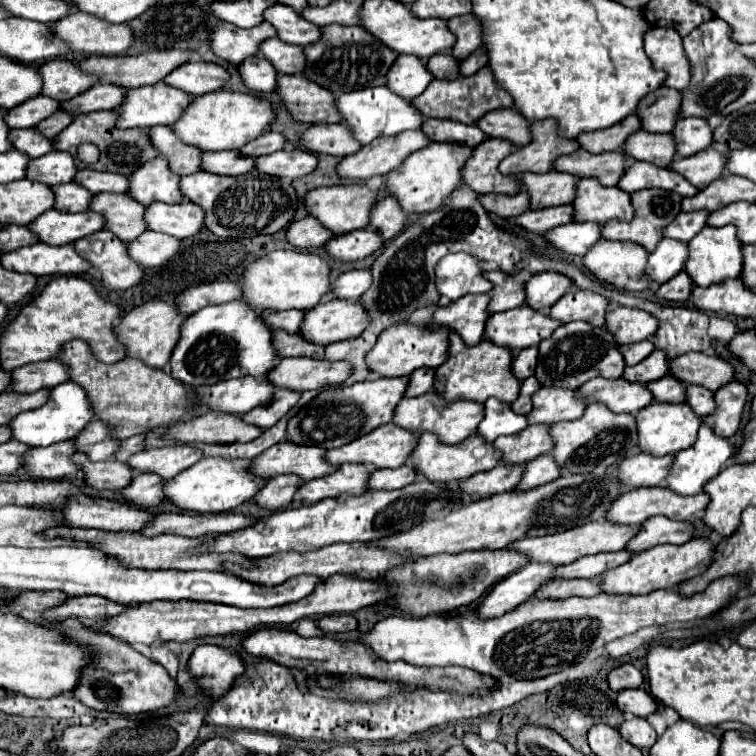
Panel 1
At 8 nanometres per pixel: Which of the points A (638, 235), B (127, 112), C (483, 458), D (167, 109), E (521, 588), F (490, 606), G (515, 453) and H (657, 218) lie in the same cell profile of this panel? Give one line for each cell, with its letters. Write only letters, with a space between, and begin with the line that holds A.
A H
B D
C
E F
G

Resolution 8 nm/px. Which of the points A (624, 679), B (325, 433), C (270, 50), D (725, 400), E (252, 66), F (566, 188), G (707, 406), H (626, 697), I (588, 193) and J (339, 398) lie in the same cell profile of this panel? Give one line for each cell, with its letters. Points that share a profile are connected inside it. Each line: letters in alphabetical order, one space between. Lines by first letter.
A
B J
C
D
E
F
G
H
I

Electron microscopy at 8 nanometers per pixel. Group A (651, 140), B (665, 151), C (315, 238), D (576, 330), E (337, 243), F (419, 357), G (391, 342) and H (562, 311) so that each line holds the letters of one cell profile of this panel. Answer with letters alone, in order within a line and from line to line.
A B
C
D
E
F G
H

